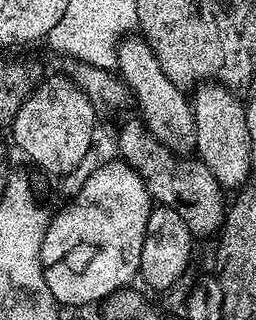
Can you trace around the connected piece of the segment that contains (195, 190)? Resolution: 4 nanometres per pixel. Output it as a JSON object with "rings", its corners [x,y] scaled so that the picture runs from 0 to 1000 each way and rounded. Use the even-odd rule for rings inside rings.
{"rings":[[[500,388],[473,406],[469,475],[484,484],[473,491],[559,550],[598,628],[684,656],[754,741],[840,741],[871,716],[883,684],[883,600],[863,588],[852,556],[836,556],[836,544],[820,544],[820,531],[777,497],[684,488],[551,391],[547,400],[531,388]]]}

